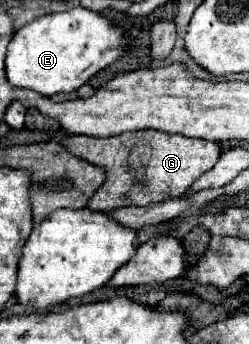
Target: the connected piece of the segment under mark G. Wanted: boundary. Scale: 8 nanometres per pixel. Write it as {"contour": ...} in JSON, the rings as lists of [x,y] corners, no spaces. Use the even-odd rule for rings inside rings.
{"contour":[[[153,129],[123,133],[107,139],[73,135],[59,143],[71,155],[81,157],[87,163],[105,169],[105,183],[95,191],[93,199],[87,203],[91,211],[103,211],[103,213],[127,205],[151,205],[151,203],[161,203],[163,199],[177,199],[185,195],[193,185],[193,181],[197,181],[205,171],[209,171],[221,155],[221,147],[215,141],[189,139],[183,135],[171,135]],[[143,153],[149,153],[145,175],[143,175]]]}

